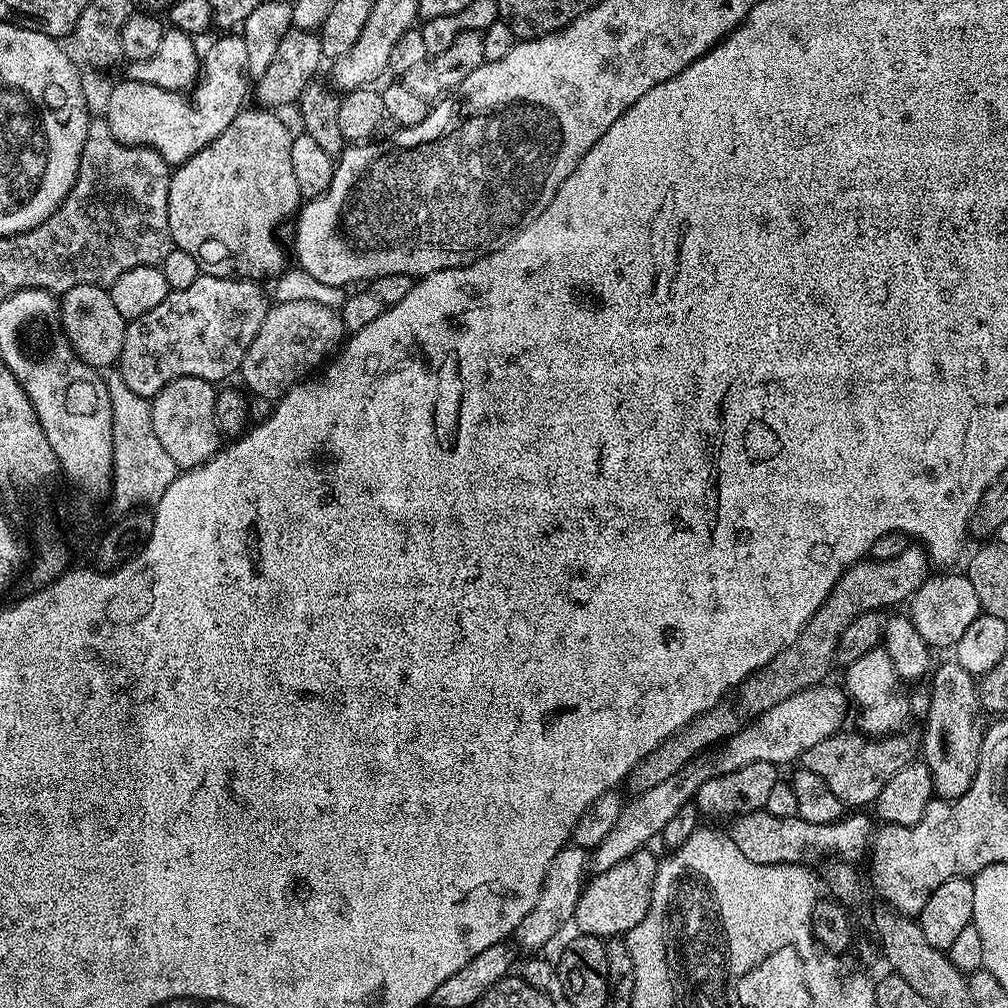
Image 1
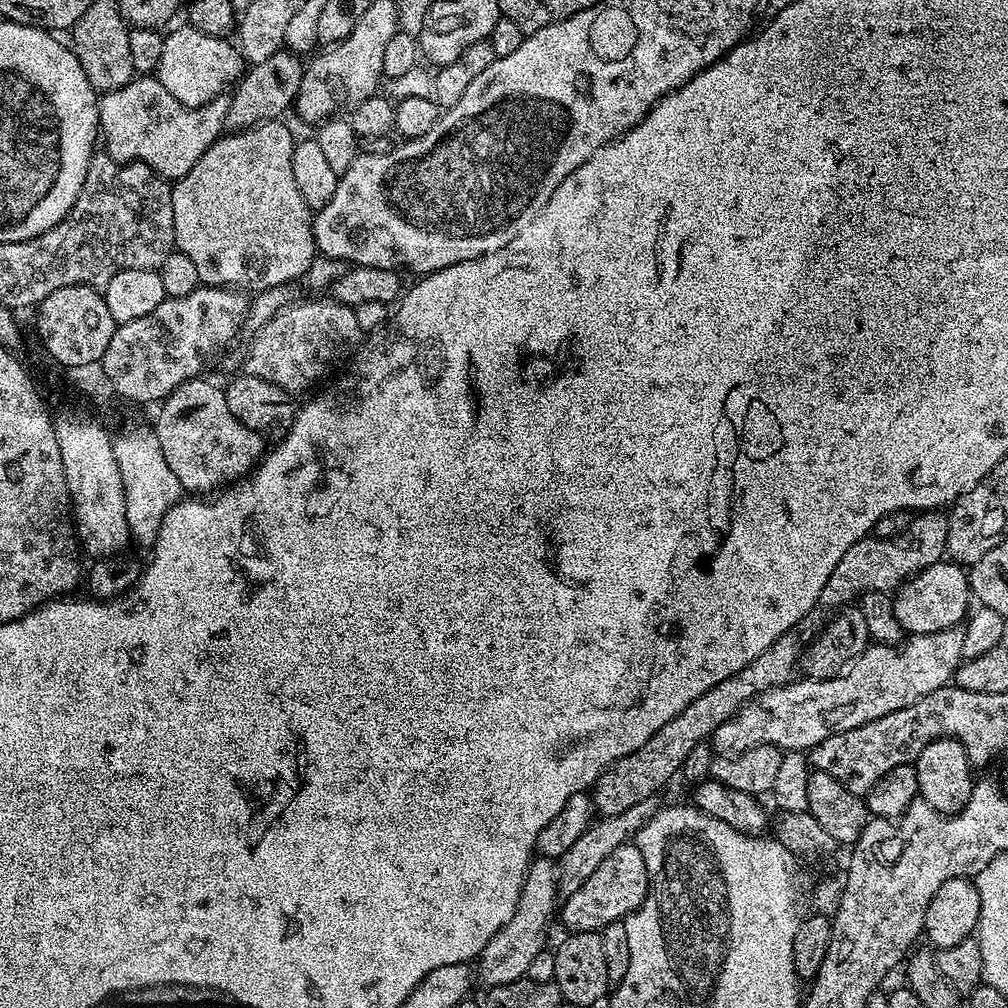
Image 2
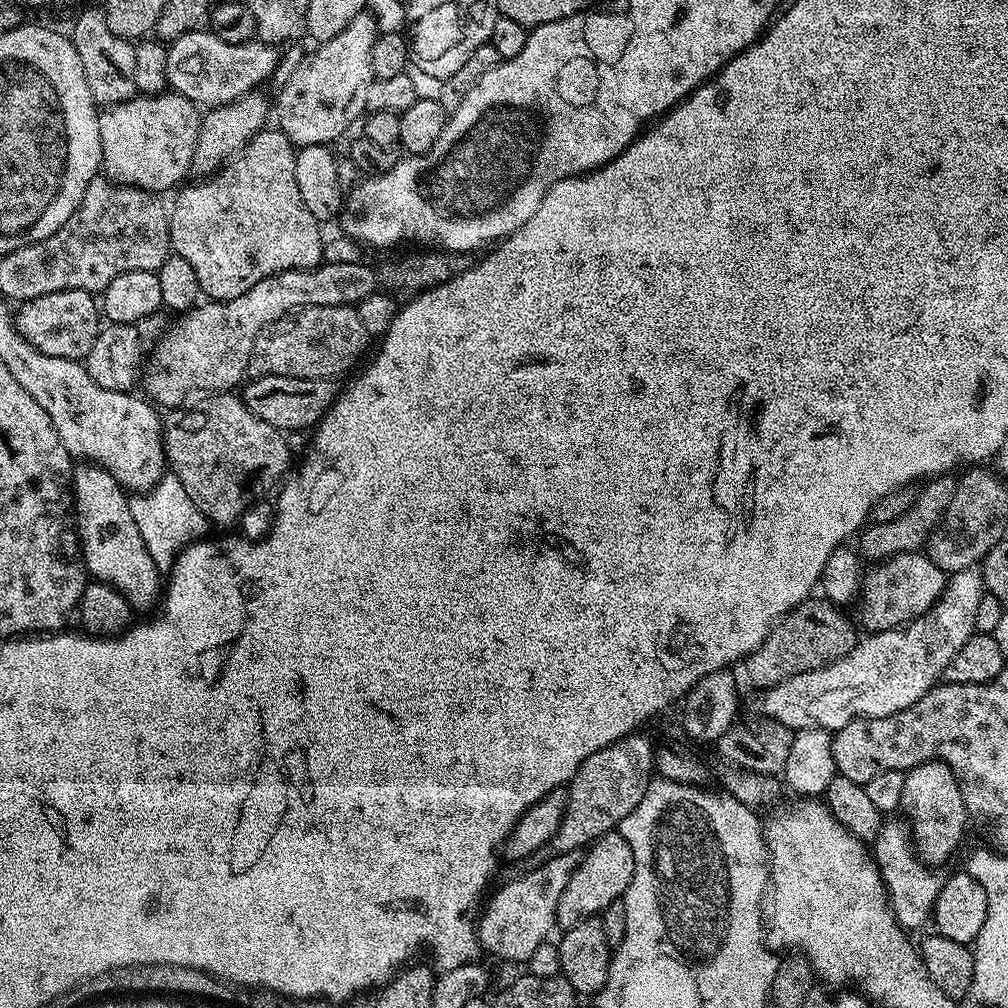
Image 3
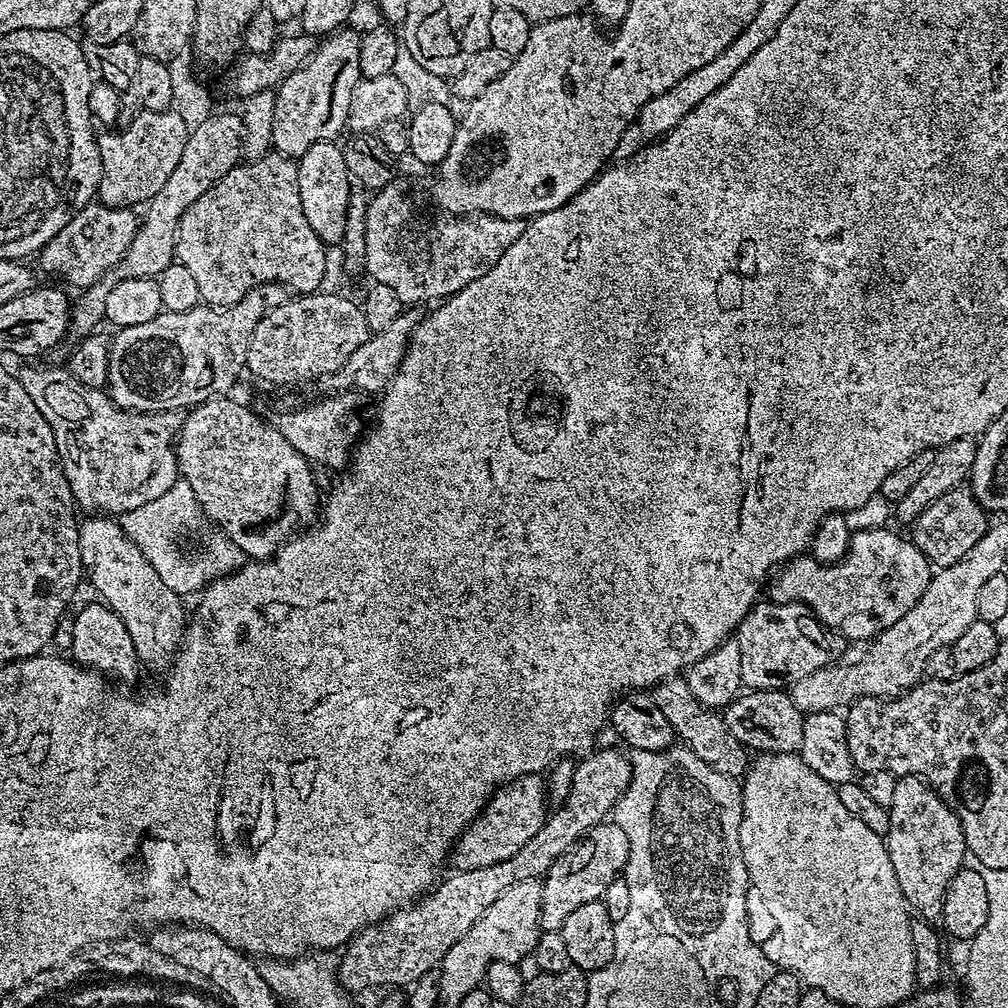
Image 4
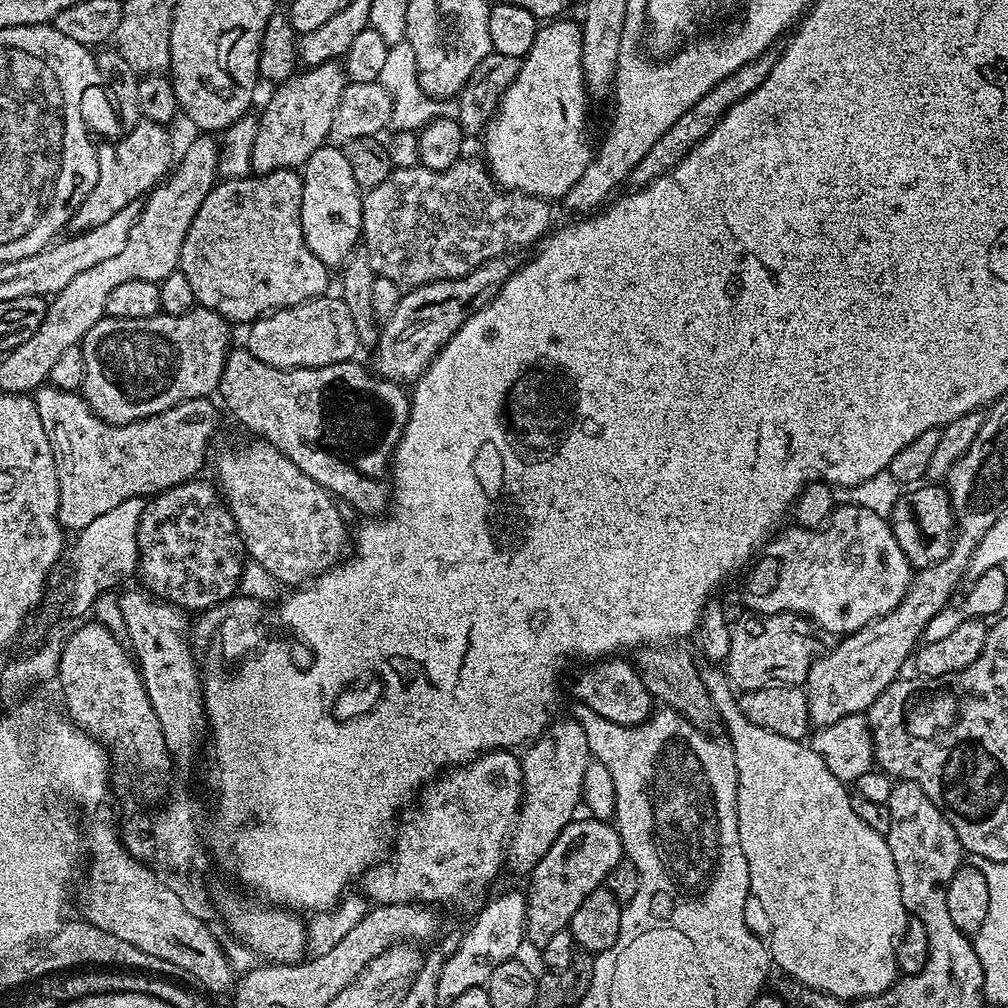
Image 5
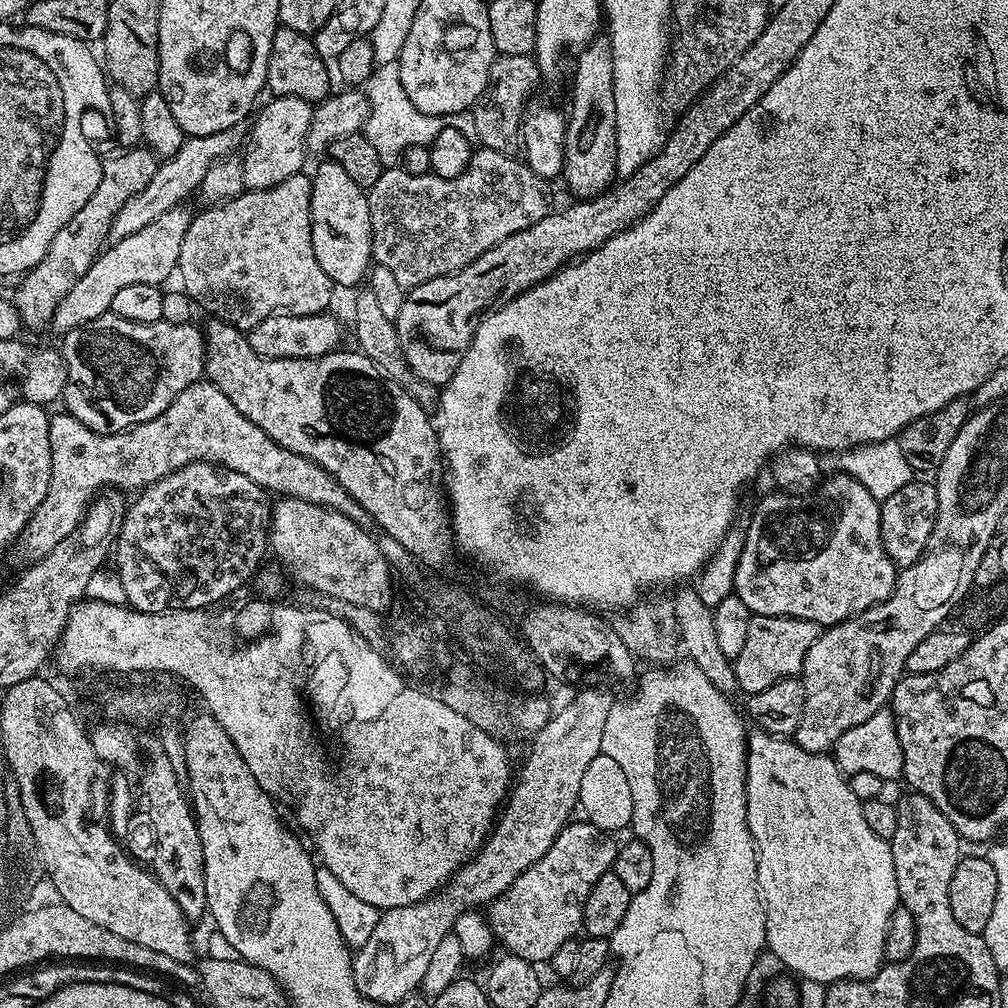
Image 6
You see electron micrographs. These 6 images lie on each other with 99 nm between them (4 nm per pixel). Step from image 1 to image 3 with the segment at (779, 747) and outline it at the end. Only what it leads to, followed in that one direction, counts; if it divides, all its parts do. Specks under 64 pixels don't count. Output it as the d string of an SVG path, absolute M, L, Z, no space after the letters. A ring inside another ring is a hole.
M979 567L967 568L961 572L951 573L950 579L945 583L944 592L940 601L926 614L902 628L891 628L885 632L874 632L857 639L854 650L846 654L841 660L835 660L827 668L810 670L806 674L794 674L794 678L786 678L786 682L778 682L774 686L763 689L756 700L756 708L761 717L782 722L788 728L799 730L801 728L826 728L835 730L846 726L851 720L860 716L870 718L886 718L890 714L898 714L918 698L922 698L941 683L946 666L966 646L966 642L976 632L974 618L978 615L978 602L986 594L984 577Z

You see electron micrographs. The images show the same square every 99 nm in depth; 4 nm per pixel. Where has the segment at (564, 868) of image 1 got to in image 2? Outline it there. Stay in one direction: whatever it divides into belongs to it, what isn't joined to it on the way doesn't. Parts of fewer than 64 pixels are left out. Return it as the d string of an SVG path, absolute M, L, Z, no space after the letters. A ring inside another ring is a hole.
M537 855L532 863L528 865L528 873L522 886L522 894L514 914L486 942L486 946L480 951L478 959L474 964L474 976L477 981L484 983L485 989L497 988L503 984L509 984L515 980L523 980L530 970L530 962L539 952L545 951L548 940L548 927L558 912L558 885L560 874L555 859Z

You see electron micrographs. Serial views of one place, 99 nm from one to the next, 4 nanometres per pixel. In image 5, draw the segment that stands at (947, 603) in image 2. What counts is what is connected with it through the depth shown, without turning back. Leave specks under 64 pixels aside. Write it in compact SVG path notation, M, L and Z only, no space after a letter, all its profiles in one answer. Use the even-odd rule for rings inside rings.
M841 503L828 518L826 524L821 528L803 528L801 526L793 526L788 528L784 526L779 529L763 545L762 551L755 557L754 563L751 565L752 573L748 576L748 581L744 584L744 600L749 604L751 611L756 614L769 616L775 612L795 612L801 616L807 616L813 621L817 629L825 628L828 632L837 632L837 637L843 638L849 632L856 632L862 626L866 626L870 622L879 620L881 616L890 614L890 610L894 610L902 602L902 598L908 593L908 587L912 585L912 577L914 569L912 563L906 558L906 554L902 554L902 546L898 546L898 538L894 538L892 533L892 525L885 517L874 514L874 510L866 510L857 504Z

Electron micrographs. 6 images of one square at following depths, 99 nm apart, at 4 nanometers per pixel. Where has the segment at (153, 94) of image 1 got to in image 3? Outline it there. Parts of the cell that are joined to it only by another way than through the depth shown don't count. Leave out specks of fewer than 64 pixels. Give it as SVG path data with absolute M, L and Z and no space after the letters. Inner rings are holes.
M171 90L158 96L137 94L130 100L105 107L98 122L103 175L118 184L131 184L157 194L183 185L184 175L192 172L201 119L197 105Z

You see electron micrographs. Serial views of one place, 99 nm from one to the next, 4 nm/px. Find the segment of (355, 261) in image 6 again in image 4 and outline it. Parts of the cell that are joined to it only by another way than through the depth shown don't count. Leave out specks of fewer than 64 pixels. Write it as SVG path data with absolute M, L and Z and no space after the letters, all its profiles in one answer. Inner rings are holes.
M331 140L314 142L306 154L298 157L298 194L302 194L302 214L306 214L306 222L310 222L310 230L318 234L325 246L339 245L346 231L347 204L350 202L350 180L344 149L339 143Z

